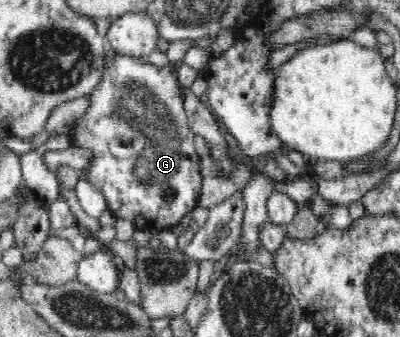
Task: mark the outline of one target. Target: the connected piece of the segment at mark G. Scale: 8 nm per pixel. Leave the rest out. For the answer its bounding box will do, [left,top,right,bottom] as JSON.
[71,54,204,233]

